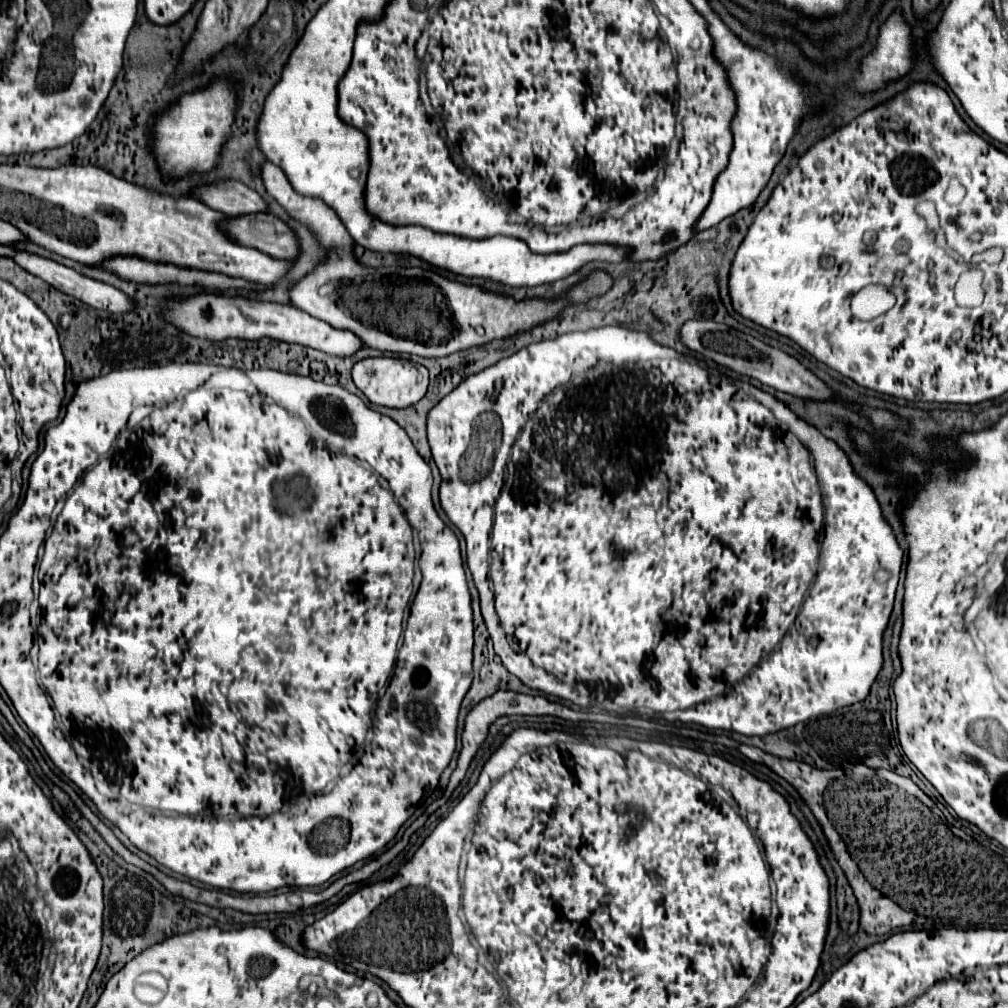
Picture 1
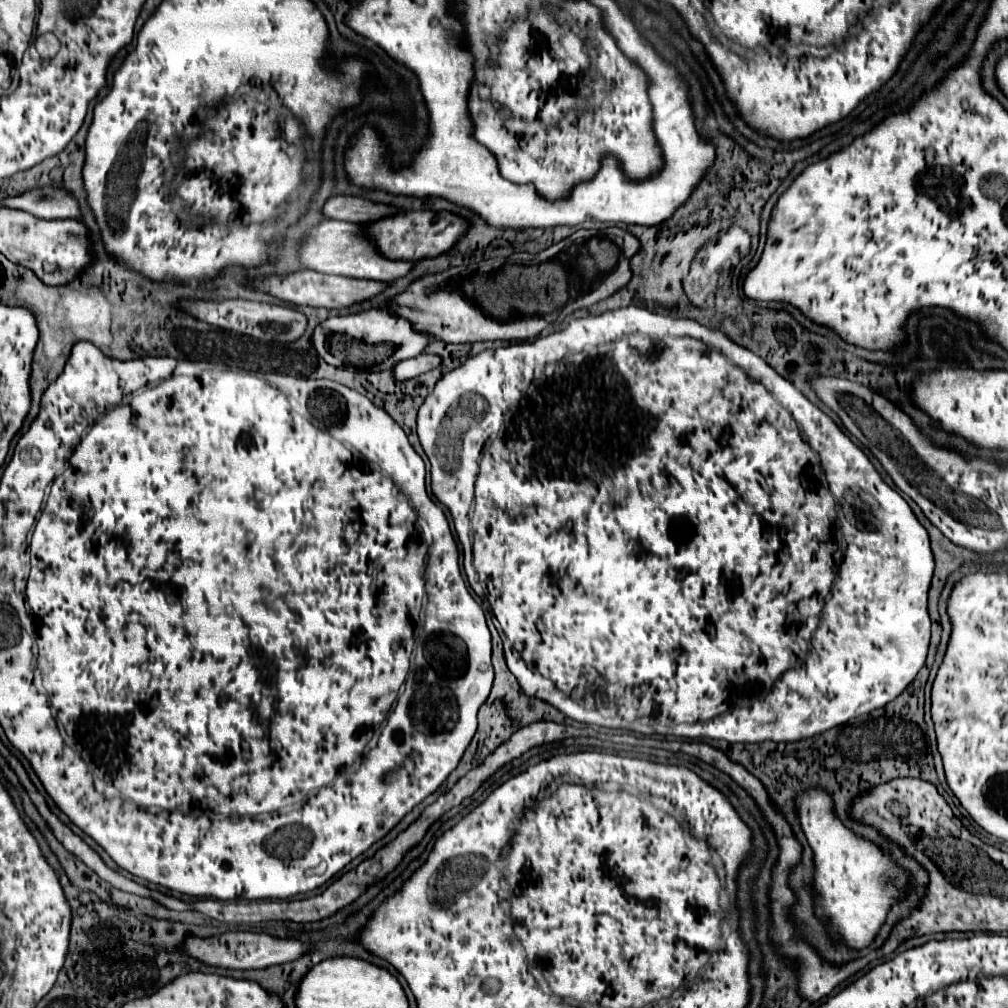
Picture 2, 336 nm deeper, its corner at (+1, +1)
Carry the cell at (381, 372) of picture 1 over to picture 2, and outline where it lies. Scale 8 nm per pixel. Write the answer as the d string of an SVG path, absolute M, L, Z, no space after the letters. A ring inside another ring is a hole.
M425 353L417 355L413 359L407 359L407 361L399 361L393 367L393 379L397 383L405 383L405 381L409 381L413 377L419 377L419 375L435 369L439 361L441 359L437 359L435 355L425 355Z

